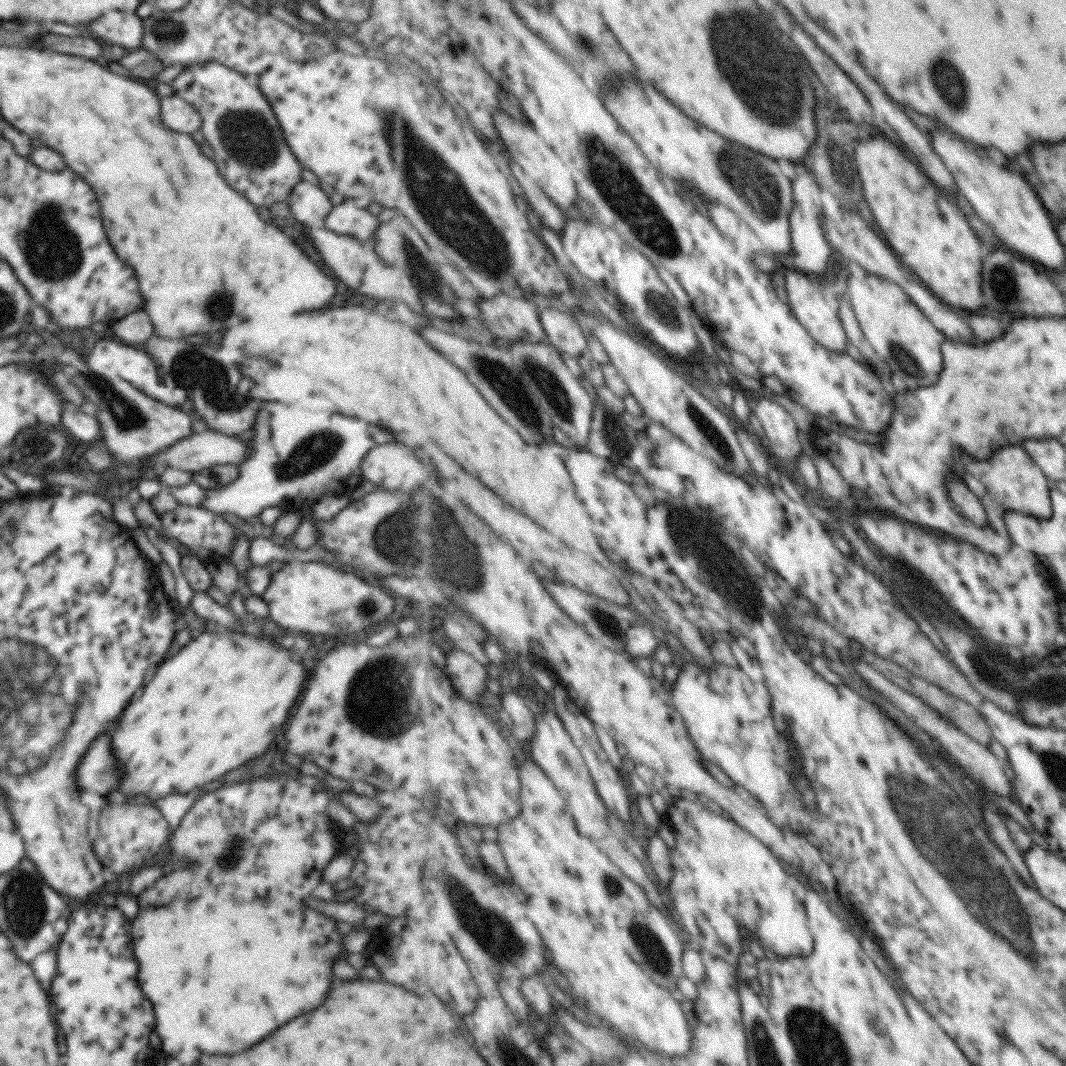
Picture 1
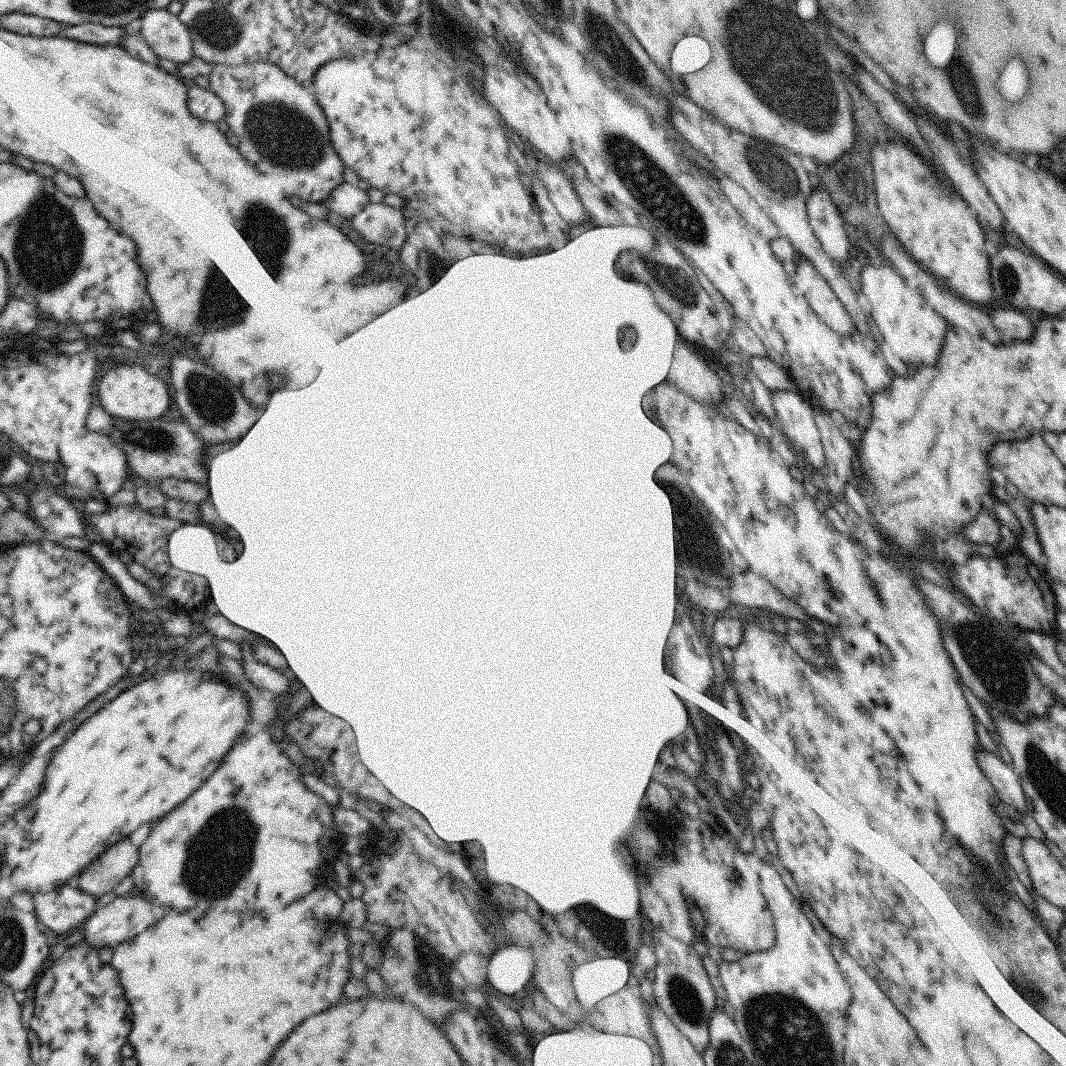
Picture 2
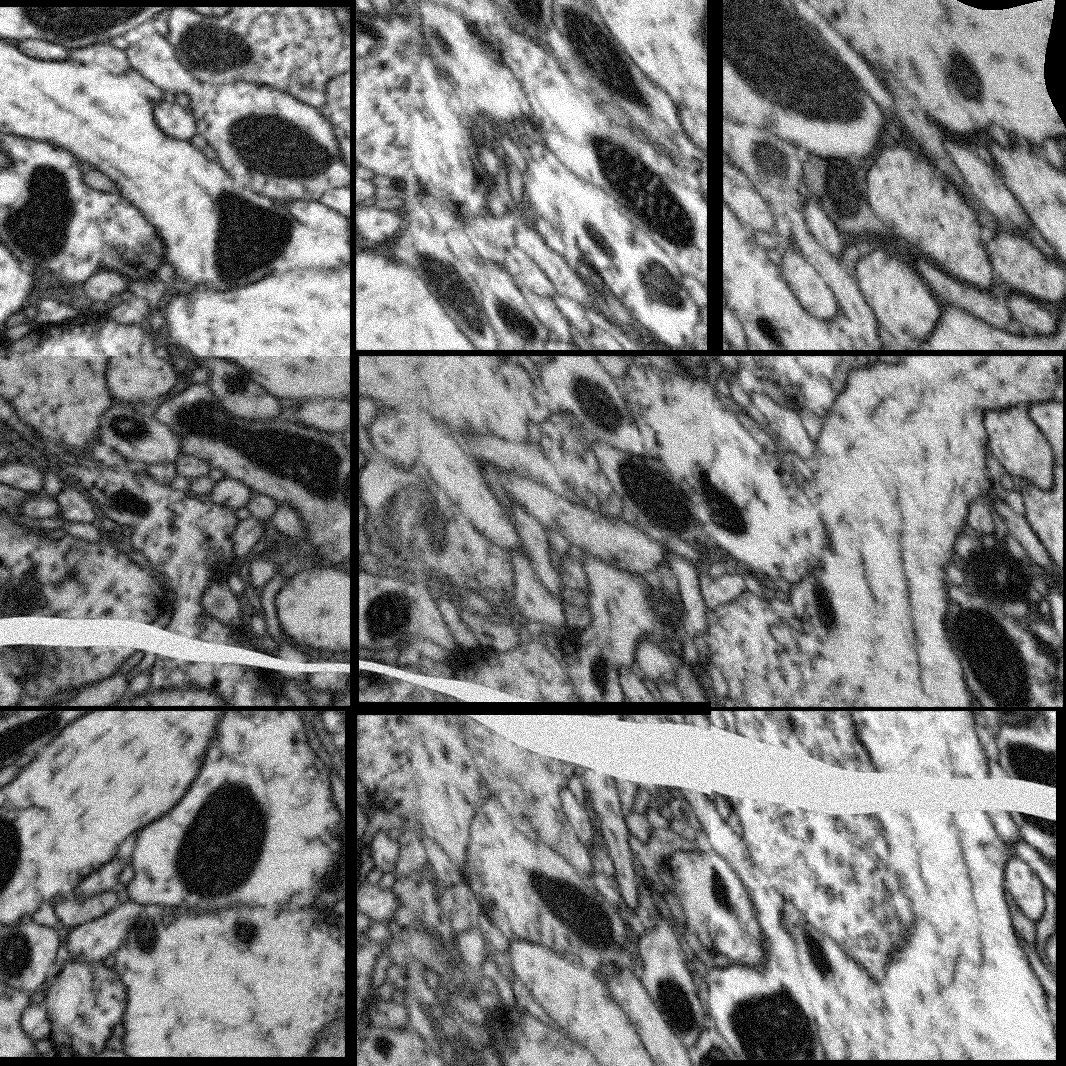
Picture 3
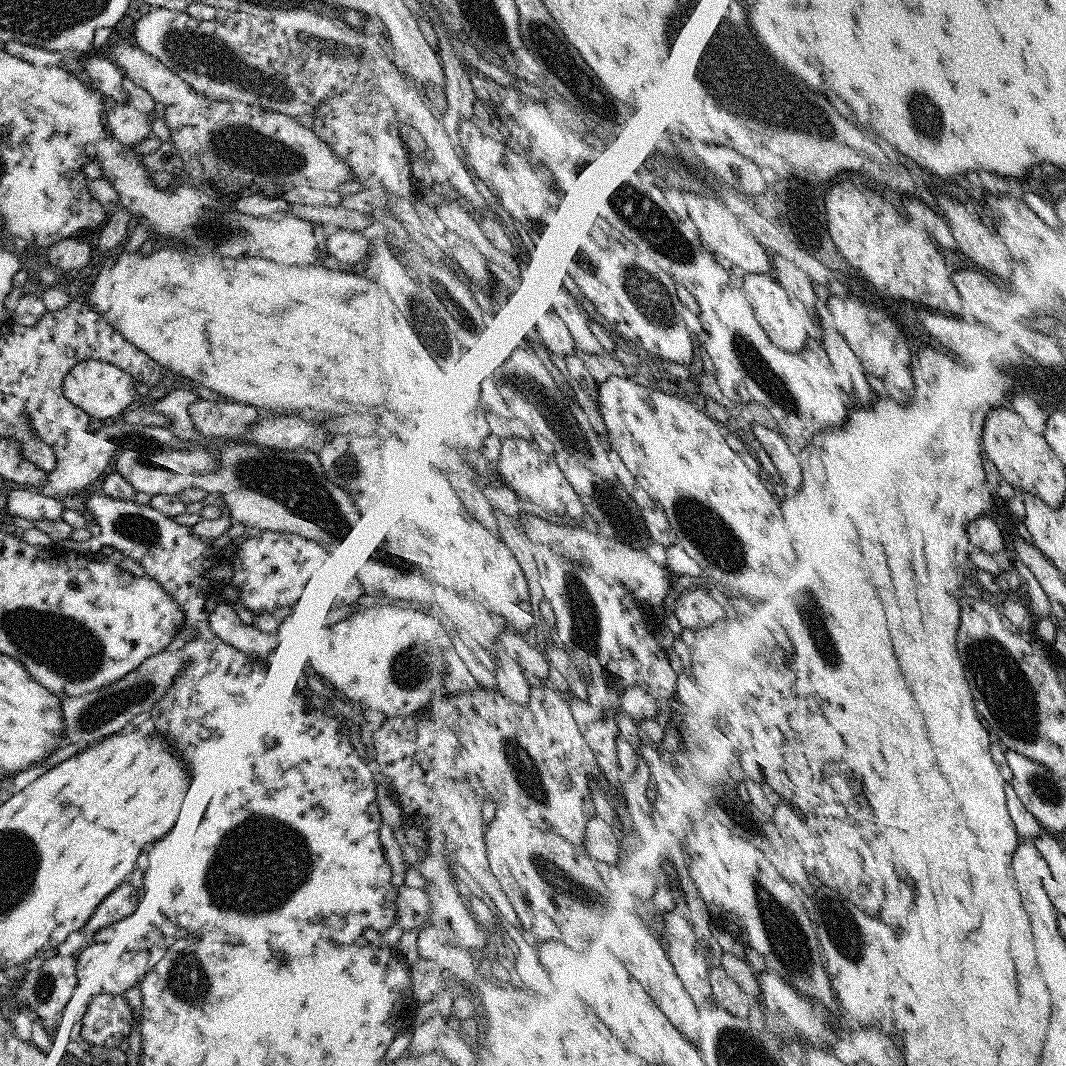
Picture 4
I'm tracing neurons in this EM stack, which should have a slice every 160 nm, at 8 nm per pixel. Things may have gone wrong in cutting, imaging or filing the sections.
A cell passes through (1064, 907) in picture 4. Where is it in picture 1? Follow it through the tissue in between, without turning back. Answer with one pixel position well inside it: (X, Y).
(1054, 880)

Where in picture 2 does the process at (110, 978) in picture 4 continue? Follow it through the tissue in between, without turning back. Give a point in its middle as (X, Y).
(108, 926)

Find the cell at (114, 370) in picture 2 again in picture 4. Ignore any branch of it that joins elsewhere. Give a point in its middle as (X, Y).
(102, 391)

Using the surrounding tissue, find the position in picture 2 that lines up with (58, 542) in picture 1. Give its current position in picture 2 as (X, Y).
(30, 554)

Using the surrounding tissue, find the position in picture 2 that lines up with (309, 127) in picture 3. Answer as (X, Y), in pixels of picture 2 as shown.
(324, 123)

